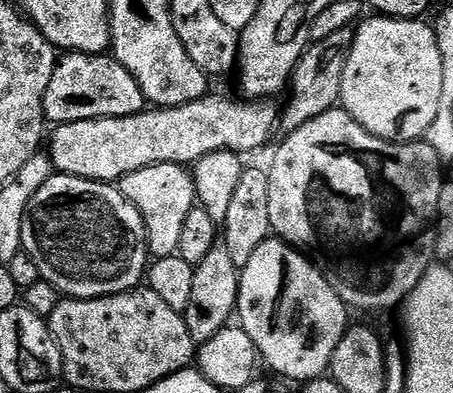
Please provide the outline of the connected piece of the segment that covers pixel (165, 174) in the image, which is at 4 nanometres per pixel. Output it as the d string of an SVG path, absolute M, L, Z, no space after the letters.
M151 165L121 177L118 188L142 215L148 232L149 254L153 258L173 256L186 215L190 215L193 205L197 204L191 172L182 165Z

